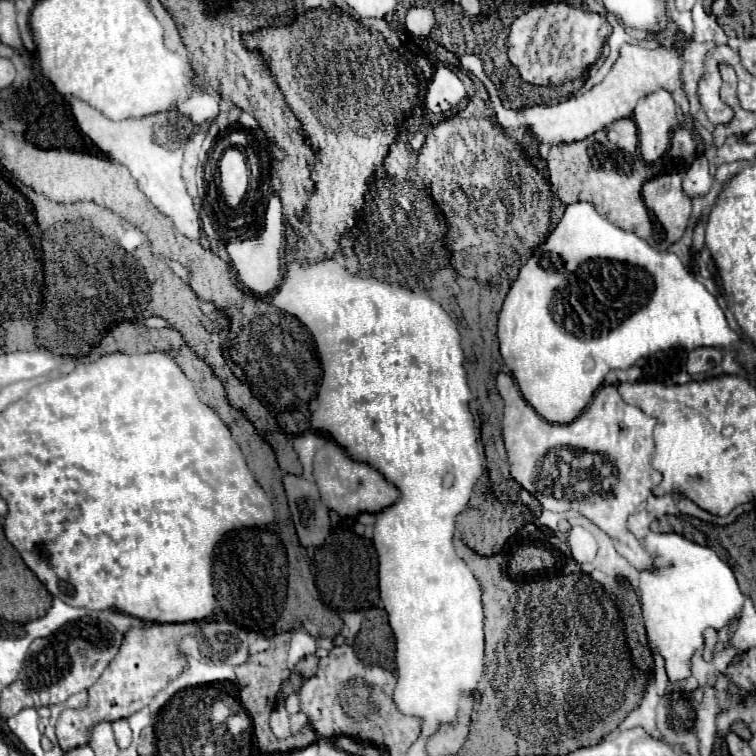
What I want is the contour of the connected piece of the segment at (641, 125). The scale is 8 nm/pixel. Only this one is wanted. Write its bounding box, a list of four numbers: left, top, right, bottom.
[635,90,677,164]

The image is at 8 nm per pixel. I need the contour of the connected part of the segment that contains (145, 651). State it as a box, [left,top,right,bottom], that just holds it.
[57,624,201,750]

